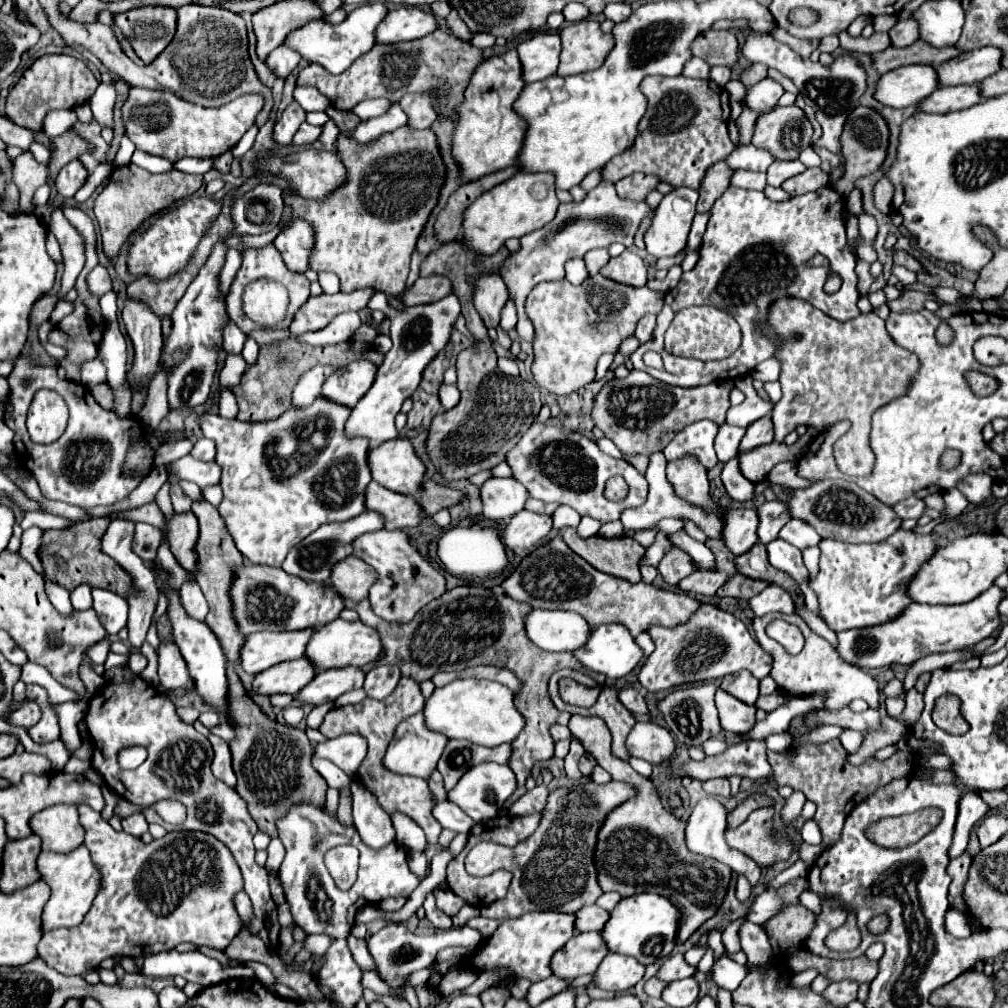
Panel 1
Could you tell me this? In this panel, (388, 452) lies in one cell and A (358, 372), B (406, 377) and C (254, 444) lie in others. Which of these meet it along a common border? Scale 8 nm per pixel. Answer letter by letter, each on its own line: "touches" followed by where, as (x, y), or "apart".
A: apart
B: touches (385, 441)
C: touches (367, 463)

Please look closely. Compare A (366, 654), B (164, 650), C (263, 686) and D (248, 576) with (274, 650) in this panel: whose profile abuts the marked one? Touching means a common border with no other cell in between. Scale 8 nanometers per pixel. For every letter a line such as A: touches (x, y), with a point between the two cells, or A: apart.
A: touches (308, 642)
B: apart
C: touches (279, 663)
D: touches (280, 631)

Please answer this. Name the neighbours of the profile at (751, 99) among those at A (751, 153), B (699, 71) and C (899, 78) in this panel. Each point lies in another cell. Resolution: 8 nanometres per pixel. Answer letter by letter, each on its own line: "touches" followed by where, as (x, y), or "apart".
A: apart
B: apart
C: apart

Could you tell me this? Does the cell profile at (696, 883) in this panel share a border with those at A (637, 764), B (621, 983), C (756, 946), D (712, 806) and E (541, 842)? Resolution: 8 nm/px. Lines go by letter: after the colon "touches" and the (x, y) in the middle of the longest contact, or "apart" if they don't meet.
A: touches (637, 771)
B: apart
C: apart
D: touches (704, 855)
E: touches (602, 824)

